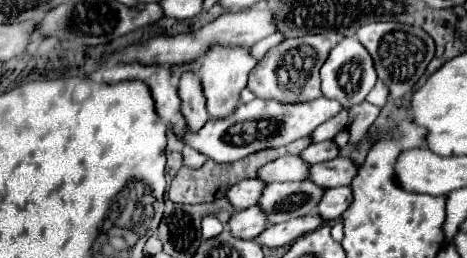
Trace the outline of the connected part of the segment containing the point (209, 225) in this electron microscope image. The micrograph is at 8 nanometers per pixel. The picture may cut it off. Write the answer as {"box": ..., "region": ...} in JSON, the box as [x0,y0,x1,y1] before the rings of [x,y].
{"box":[202,215,224,239],"region":[[[206,215],[202,219],[202,237],[210,239],[212,235],[218,235],[224,229],[224,225],[214,217],[214,215]]]}

